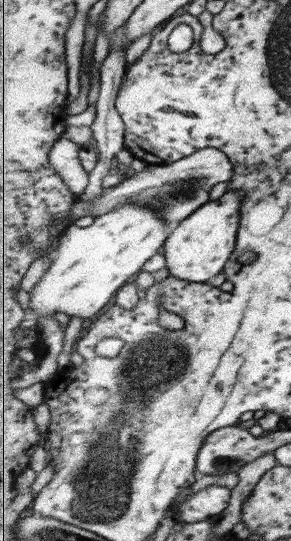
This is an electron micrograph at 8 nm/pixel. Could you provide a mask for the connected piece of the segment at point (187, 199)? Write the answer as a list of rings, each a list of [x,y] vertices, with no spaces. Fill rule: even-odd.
[[[205,148],[195,151],[191,156],[184,157],[177,162],[167,165],[150,165],[131,178],[122,180],[117,185],[107,188],[94,202],[83,202],[79,199],[74,204],[69,216],[62,214],[60,219],[74,224],[77,219],[104,215],[105,213],[122,207],[129,201],[135,201],[144,205],[149,205],[152,209],[157,209],[162,217],[171,225],[177,226],[188,219],[198,208],[204,206],[211,198],[211,188],[219,182],[229,182],[236,176],[236,166],[230,158],[220,149]]]

